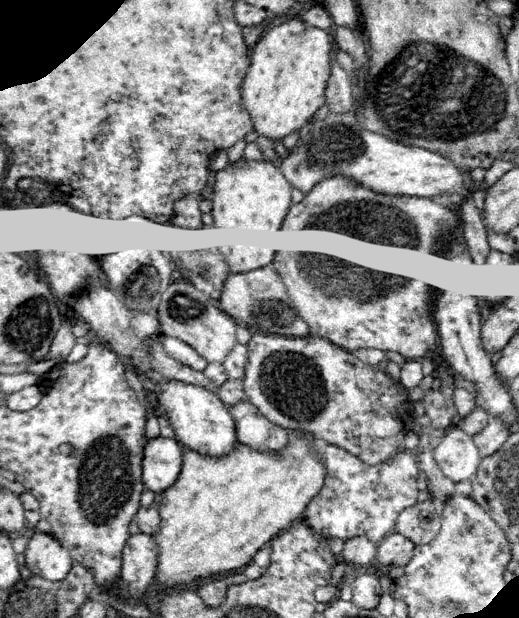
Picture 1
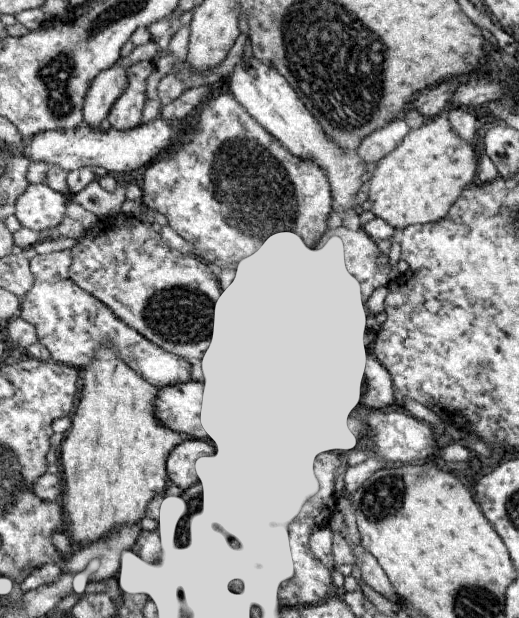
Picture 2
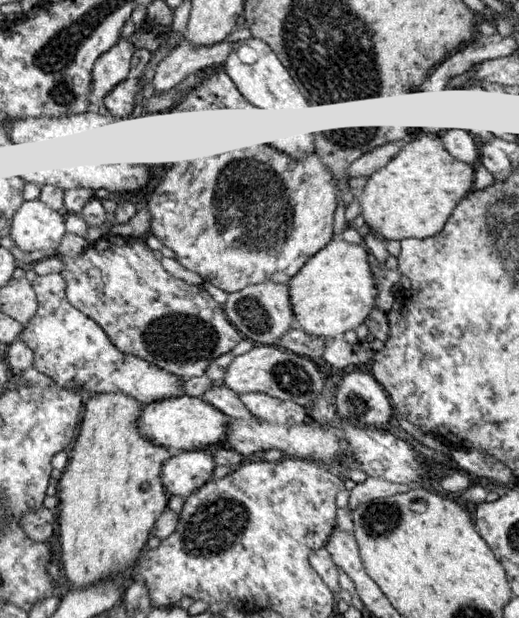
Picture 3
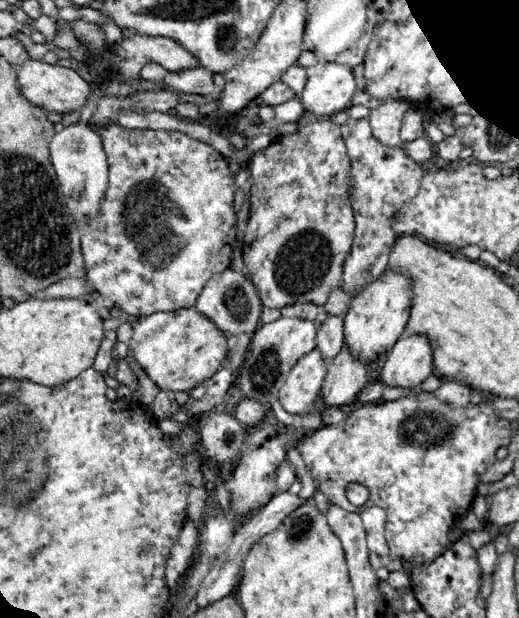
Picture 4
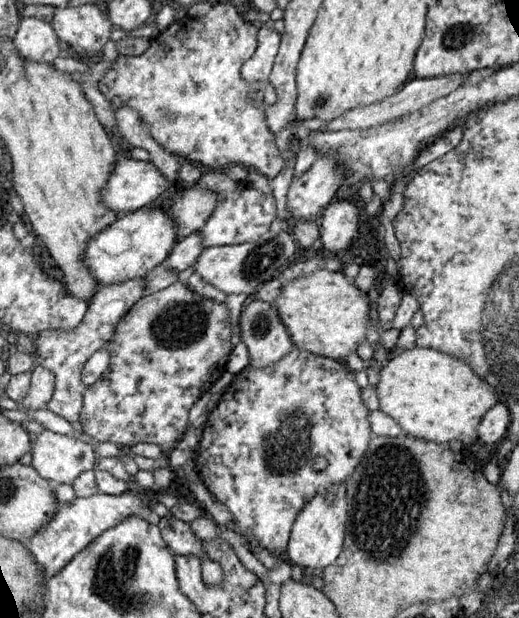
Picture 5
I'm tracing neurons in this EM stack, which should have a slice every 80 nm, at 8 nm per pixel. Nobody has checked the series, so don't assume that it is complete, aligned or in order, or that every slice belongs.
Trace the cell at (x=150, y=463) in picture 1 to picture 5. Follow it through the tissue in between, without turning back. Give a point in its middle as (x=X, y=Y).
(x=132, y=184)

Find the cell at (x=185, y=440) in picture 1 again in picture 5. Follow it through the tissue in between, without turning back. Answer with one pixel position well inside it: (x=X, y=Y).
(x=134, y=242)

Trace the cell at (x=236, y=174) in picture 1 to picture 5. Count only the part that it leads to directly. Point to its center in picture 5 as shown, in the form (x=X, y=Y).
(x=323, y=312)

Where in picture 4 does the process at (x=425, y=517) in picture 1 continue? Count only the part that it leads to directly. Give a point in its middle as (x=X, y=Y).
(x=386, y=120)

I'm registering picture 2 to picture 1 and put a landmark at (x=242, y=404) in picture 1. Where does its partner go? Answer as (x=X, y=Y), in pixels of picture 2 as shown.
(x=196, y=367)

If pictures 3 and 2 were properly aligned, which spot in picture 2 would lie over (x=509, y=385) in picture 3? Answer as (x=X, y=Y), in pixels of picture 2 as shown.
(x=508, y=352)

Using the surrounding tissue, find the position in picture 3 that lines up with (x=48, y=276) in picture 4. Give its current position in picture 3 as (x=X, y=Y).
(x=361, y=147)

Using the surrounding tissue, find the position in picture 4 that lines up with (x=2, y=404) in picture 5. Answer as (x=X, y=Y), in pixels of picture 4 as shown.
(x=412, y=100)

